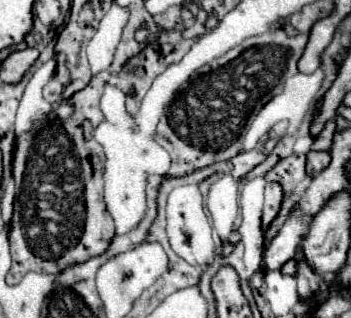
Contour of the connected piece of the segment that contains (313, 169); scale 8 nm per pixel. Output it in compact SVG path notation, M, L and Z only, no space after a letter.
M310 152L308 154L308 174L314 176L322 172L330 164L330 160L332 160L330 152Z

